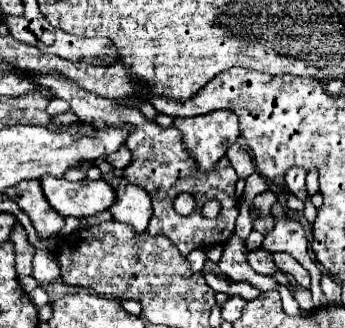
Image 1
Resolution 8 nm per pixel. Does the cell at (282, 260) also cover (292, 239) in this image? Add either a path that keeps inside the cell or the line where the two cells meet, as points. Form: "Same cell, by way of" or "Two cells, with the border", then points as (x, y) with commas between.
Two cells, with the border (272, 253), (289, 253), (298, 263), (301, 263), (311, 277), (309, 289)

